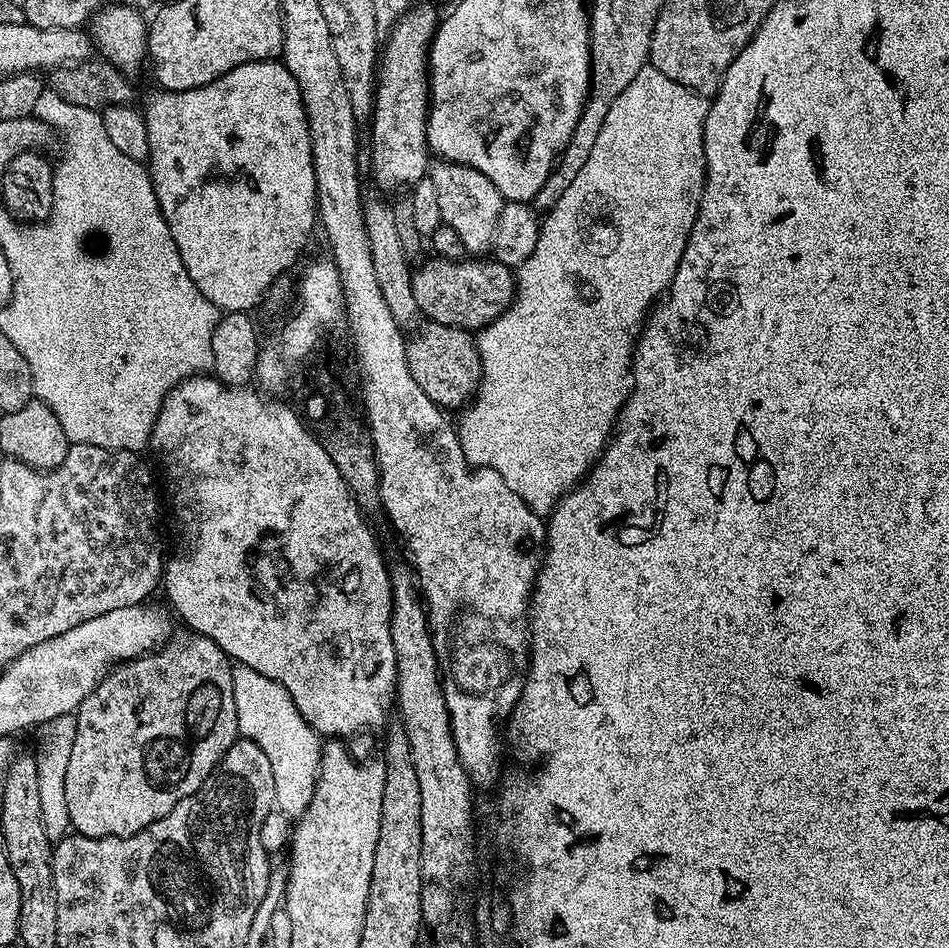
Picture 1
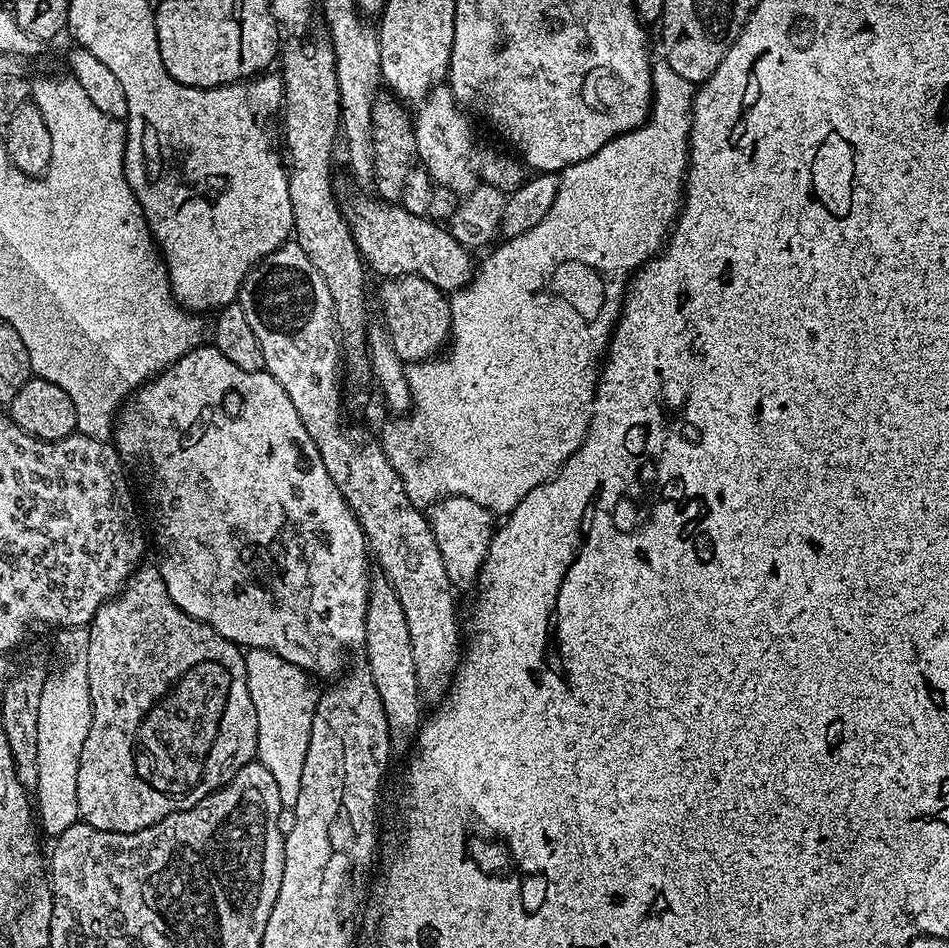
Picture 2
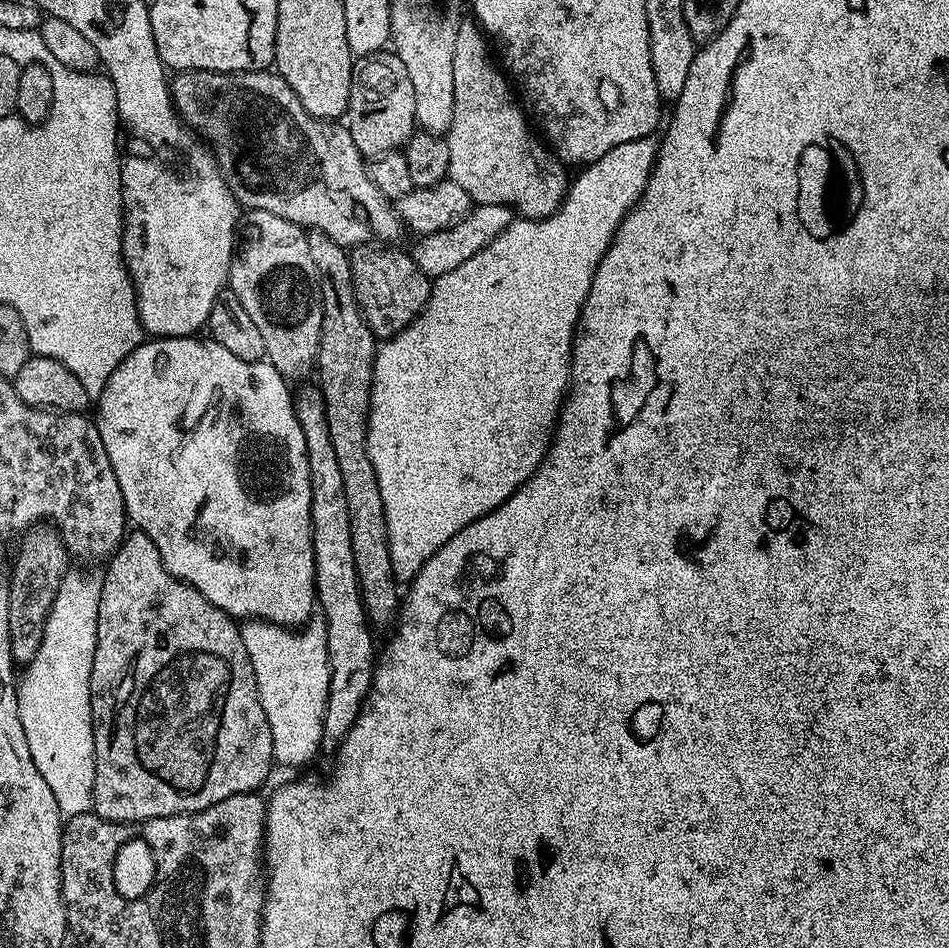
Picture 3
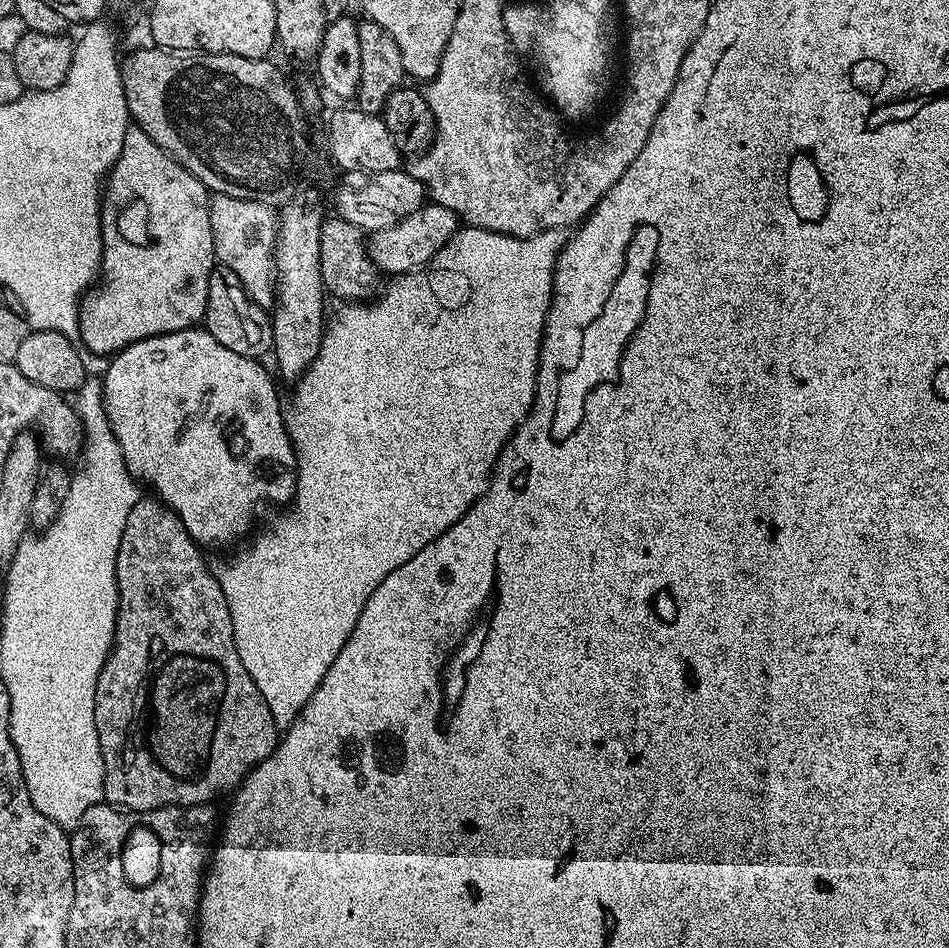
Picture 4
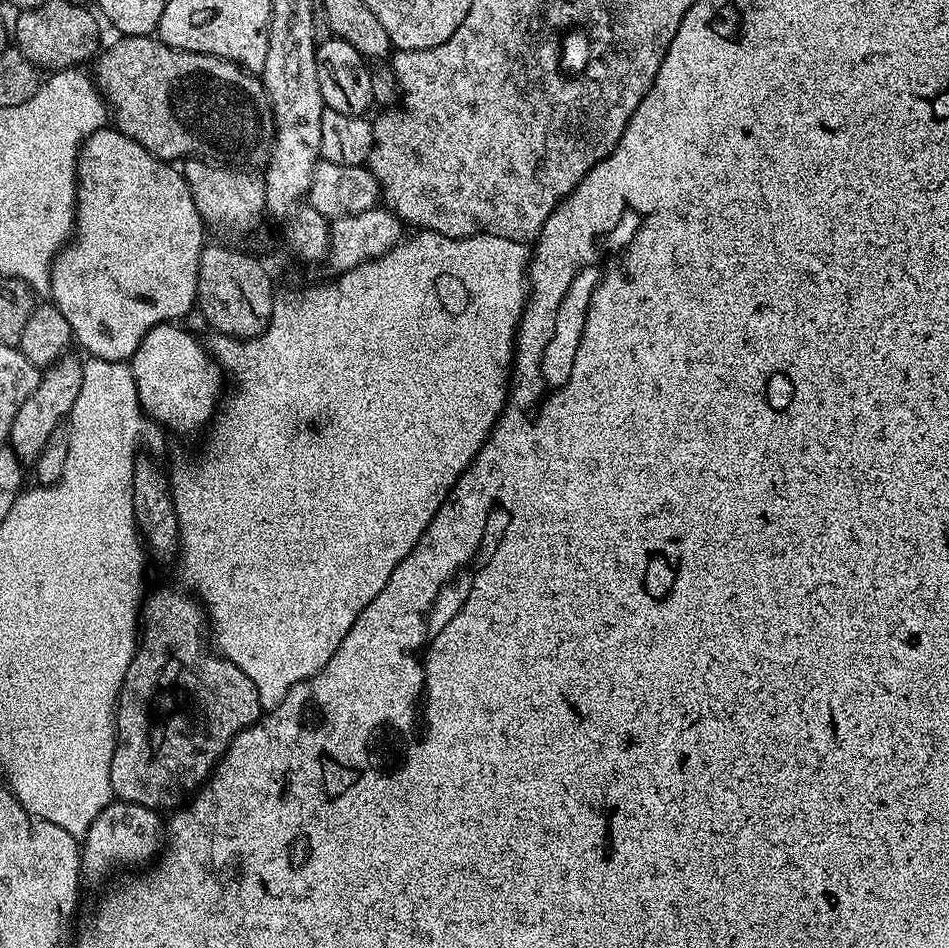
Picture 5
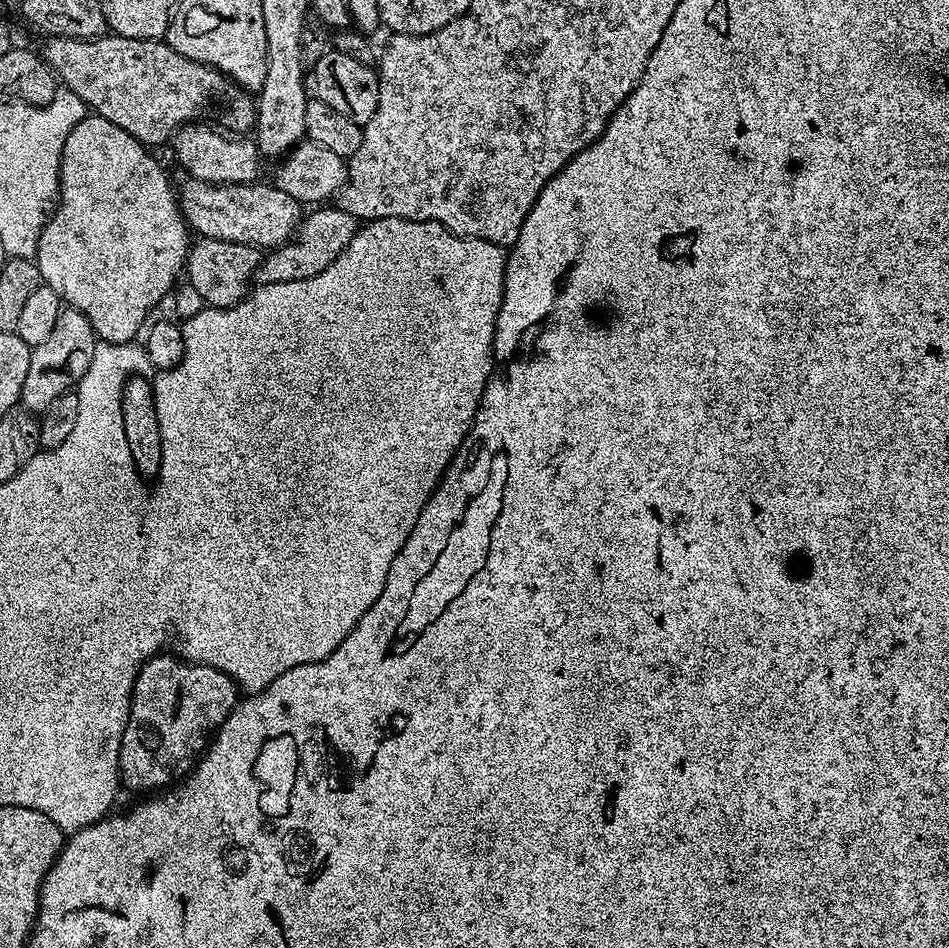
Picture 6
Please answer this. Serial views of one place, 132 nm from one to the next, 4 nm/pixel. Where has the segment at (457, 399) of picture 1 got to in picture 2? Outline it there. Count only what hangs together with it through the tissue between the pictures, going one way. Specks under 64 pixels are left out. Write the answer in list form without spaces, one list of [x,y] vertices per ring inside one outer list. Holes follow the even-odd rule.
[[[417,276],[388,278],[381,284],[384,284],[380,288],[380,312],[384,315],[382,324],[398,358],[408,364],[433,359],[449,343],[452,334],[452,305],[449,297]]]

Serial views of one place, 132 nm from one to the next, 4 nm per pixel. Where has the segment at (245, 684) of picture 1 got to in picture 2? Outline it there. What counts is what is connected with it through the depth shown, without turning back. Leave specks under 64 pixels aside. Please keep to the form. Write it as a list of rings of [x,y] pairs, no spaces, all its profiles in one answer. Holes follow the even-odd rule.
[[[250,648],[244,652],[244,661],[250,702],[254,702],[254,714],[258,714],[258,762],[274,777],[281,805],[291,810],[296,807],[302,786],[302,762],[306,762],[306,750],[310,746],[310,726],[318,688],[312,685],[314,680],[309,673],[273,652]]]

